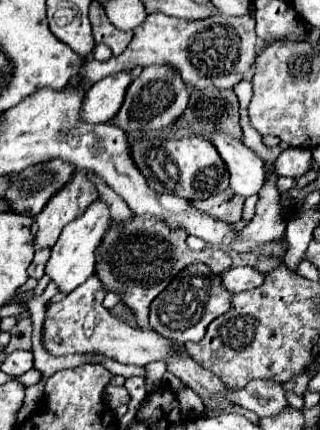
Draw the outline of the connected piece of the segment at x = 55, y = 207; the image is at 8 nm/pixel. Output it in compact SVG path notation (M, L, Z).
M74 171L74 179L46 203L42 213L36 217L36 237L34 245L40 247L52 247L62 231L64 225L68 225L72 219L76 219L94 199L98 199L98 189L88 179L86 173Z

